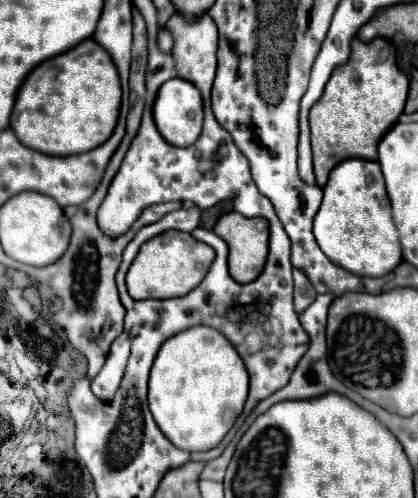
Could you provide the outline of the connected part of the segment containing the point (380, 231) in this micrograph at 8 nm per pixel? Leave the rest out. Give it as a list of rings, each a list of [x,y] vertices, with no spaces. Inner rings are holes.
[[[352,158],[332,170],[324,186],[322,206],[314,218],[314,238],[330,262],[356,276],[386,276],[402,262],[402,248],[378,162]]]

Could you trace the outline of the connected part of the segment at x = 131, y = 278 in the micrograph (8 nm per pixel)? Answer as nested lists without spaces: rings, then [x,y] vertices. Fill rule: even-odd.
[[[168,230],[140,246],[140,252],[130,264],[130,270],[126,274],[128,294],[134,300],[146,300],[146,298],[160,300],[160,298],[184,296],[202,282],[214,256],[216,254],[208,244],[194,240],[186,232]]]

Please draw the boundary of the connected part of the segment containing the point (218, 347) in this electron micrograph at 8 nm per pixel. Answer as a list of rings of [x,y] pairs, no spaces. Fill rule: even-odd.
[[[194,326],[168,338],[150,370],[148,406],[164,436],[180,450],[214,448],[234,426],[248,396],[248,372],[234,346],[214,328]]]

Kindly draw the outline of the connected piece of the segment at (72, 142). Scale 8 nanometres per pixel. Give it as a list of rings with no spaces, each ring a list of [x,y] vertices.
[[[88,38],[68,52],[44,60],[26,76],[14,102],[10,128],[24,146],[42,154],[82,154],[110,138],[118,120],[120,98],[120,80],[110,54]]]

